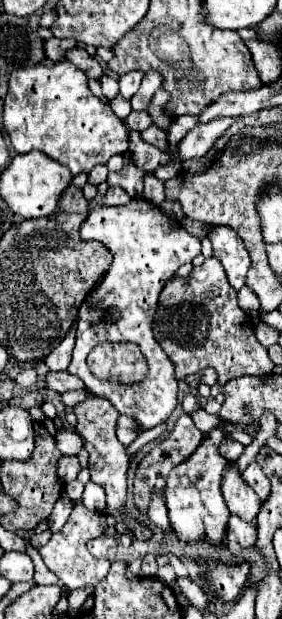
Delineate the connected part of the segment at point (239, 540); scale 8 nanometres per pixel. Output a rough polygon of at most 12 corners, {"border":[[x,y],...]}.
{"border":[[239,516],[227,522],[229,550],[241,552],[257,540],[257,522]]}

